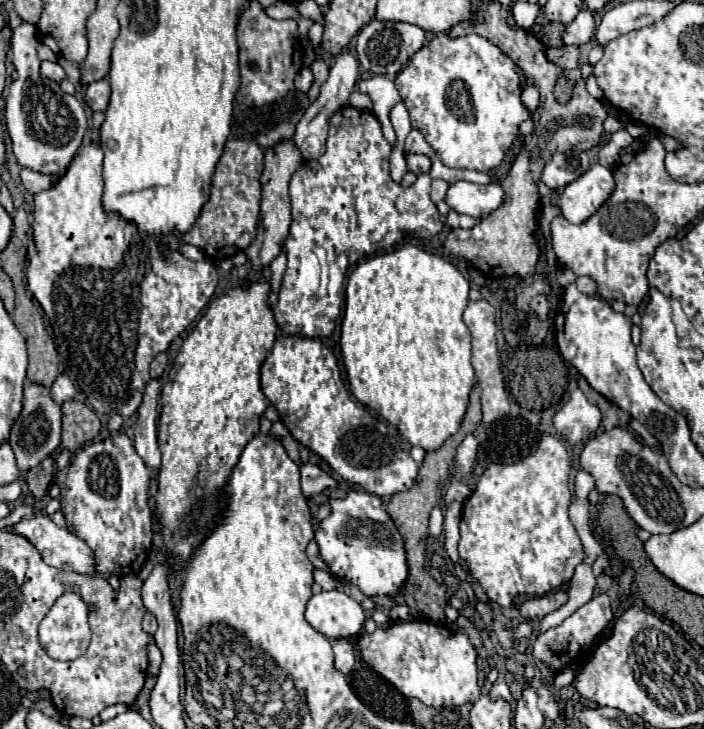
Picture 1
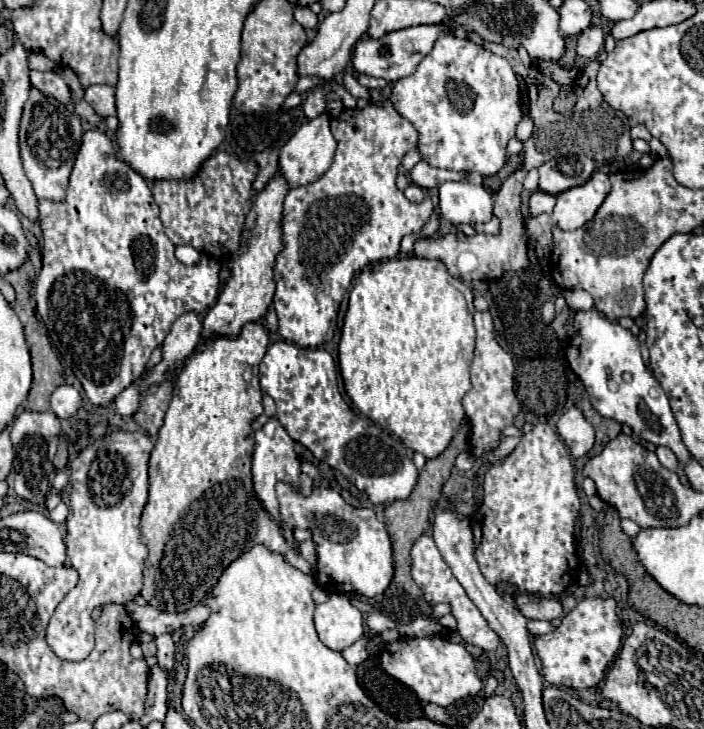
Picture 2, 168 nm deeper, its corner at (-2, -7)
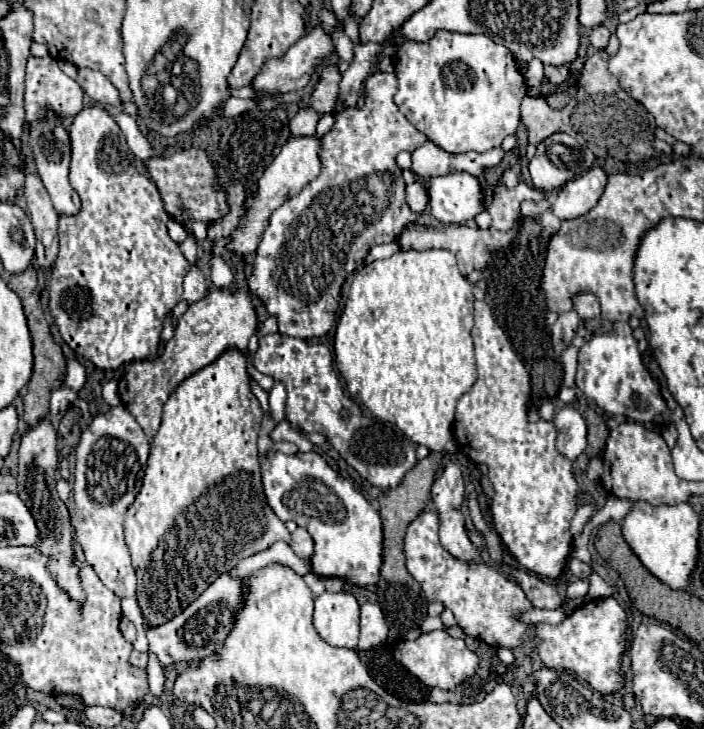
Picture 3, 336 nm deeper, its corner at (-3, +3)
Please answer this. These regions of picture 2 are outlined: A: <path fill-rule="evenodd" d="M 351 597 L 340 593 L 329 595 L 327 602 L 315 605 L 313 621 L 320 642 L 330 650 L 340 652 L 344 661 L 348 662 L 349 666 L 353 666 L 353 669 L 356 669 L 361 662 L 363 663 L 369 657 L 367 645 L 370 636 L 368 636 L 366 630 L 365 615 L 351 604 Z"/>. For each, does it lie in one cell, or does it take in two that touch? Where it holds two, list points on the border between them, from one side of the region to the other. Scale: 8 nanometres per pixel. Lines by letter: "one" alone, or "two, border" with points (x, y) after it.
A: two, border (366, 634), (346, 647), (341, 653)

